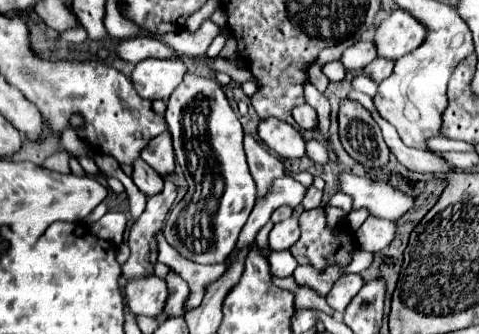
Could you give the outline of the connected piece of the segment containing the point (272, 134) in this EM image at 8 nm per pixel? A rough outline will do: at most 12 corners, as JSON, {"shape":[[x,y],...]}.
{"shape":[[269,117],[259,123],[259,139],[277,155],[305,155],[301,131]]}

